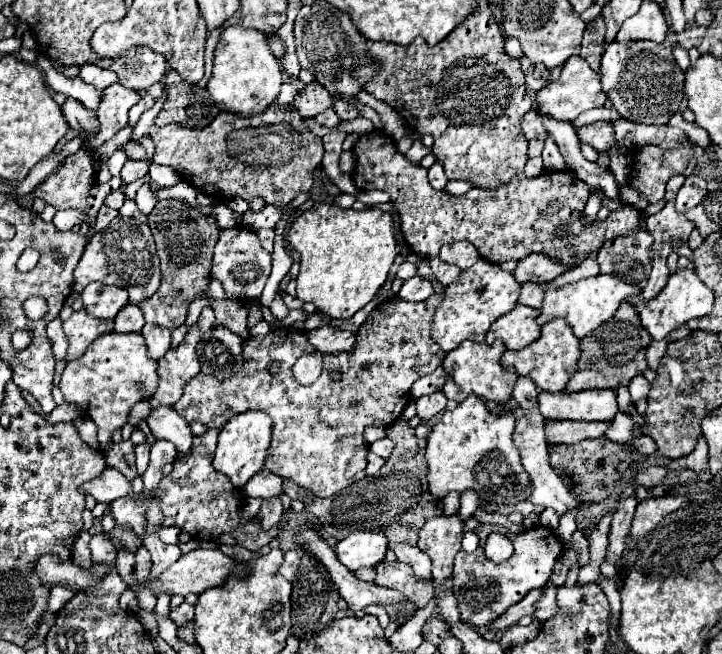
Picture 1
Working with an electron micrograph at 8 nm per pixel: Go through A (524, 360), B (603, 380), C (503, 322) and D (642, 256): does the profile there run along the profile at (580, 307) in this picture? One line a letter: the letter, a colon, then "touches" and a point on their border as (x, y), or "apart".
A: touches (566, 322)
B: touches (603, 322)
C: touches (536, 319)
D: touches (621, 279)

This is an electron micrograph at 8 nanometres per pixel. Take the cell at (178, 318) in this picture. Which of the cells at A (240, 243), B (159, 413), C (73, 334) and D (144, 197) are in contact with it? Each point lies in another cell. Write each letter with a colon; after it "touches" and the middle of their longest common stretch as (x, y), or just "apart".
A: touches (213, 252)
B: apart
C: apart
D: touches (153, 208)

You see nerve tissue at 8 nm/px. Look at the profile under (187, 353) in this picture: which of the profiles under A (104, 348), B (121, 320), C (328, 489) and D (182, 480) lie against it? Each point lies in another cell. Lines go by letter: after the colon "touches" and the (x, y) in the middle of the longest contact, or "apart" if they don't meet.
A: touches (158, 381)
B: apart
C: touches (184, 387)
D: apart

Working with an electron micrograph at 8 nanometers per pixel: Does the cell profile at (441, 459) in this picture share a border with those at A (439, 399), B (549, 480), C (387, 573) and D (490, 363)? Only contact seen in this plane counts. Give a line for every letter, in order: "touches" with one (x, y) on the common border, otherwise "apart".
A: touches (439, 415)
B: touches (518, 449)
C: apart
D: touches (475, 395)

